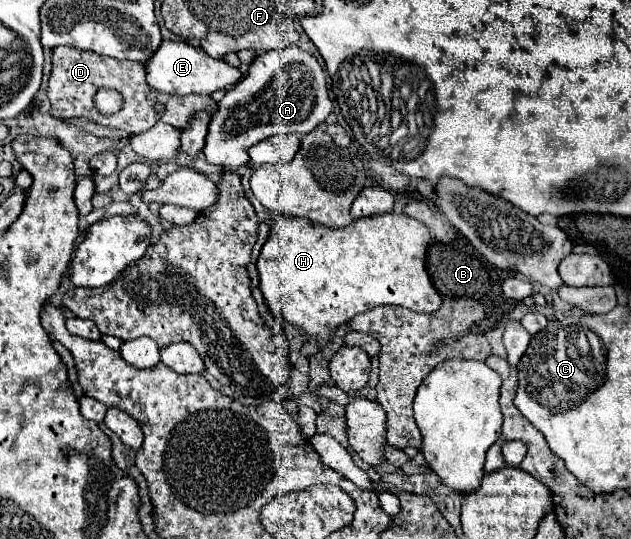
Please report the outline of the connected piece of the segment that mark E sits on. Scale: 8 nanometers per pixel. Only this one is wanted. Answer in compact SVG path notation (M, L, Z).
M163 40L161 48L147 62L149 86L153 86L157 92L167 92L175 96L213 94L217 90L223 90L225 86L235 86L241 76L241 70L229 66L225 60L211 58L207 56L207 52L203 52L203 48L195 48L177 40Z

